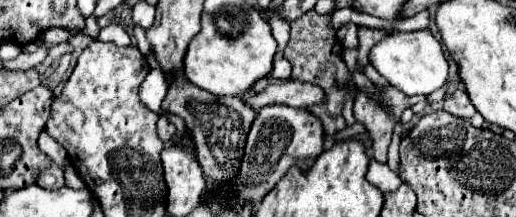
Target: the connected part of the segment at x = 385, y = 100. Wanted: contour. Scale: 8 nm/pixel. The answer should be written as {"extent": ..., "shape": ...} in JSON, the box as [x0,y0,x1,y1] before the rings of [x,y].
{"extent":[353,88,425,162],"shape":[[[363,88],[359,90],[353,112],[355,112],[357,122],[363,122],[373,136],[373,158],[375,160],[387,162],[387,148],[391,144],[391,136],[393,136],[395,124],[399,122],[401,112],[421,100],[425,98],[407,96],[393,88],[385,88],[383,92],[379,92],[377,98],[371,98],[371,94]]]}

